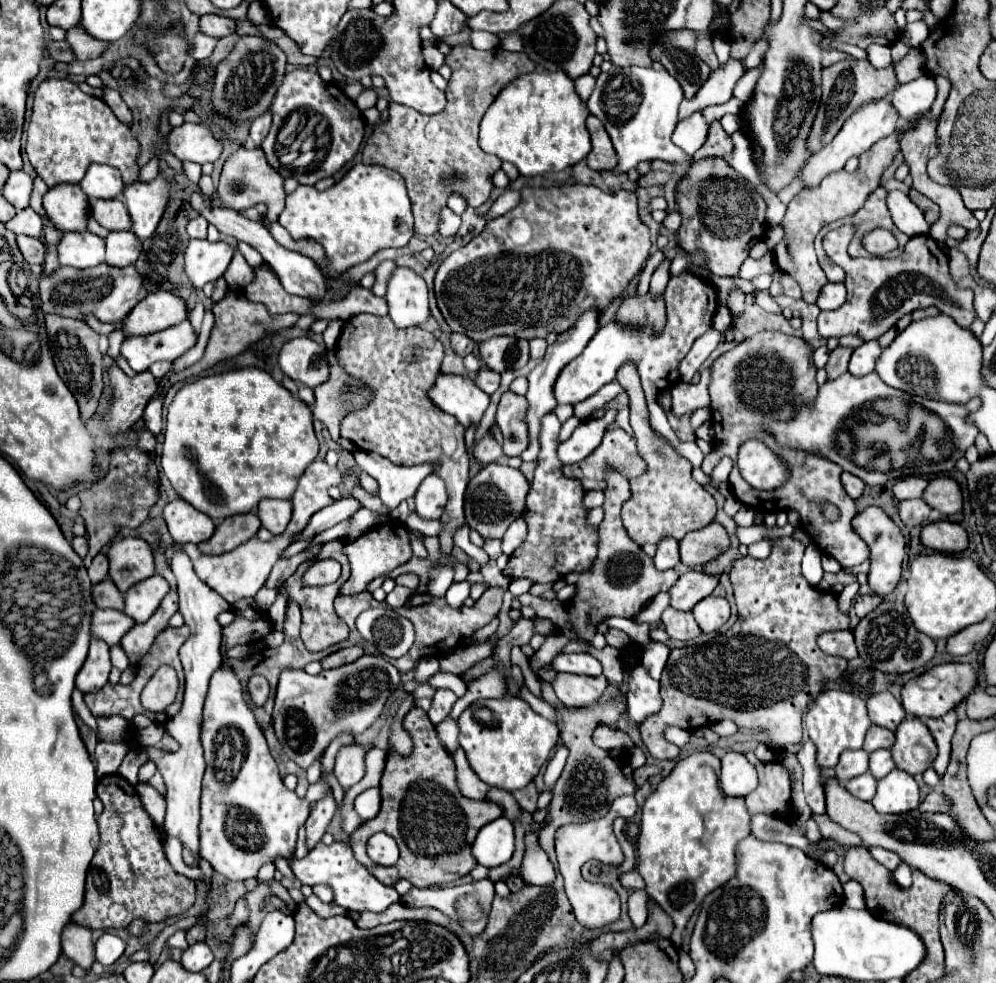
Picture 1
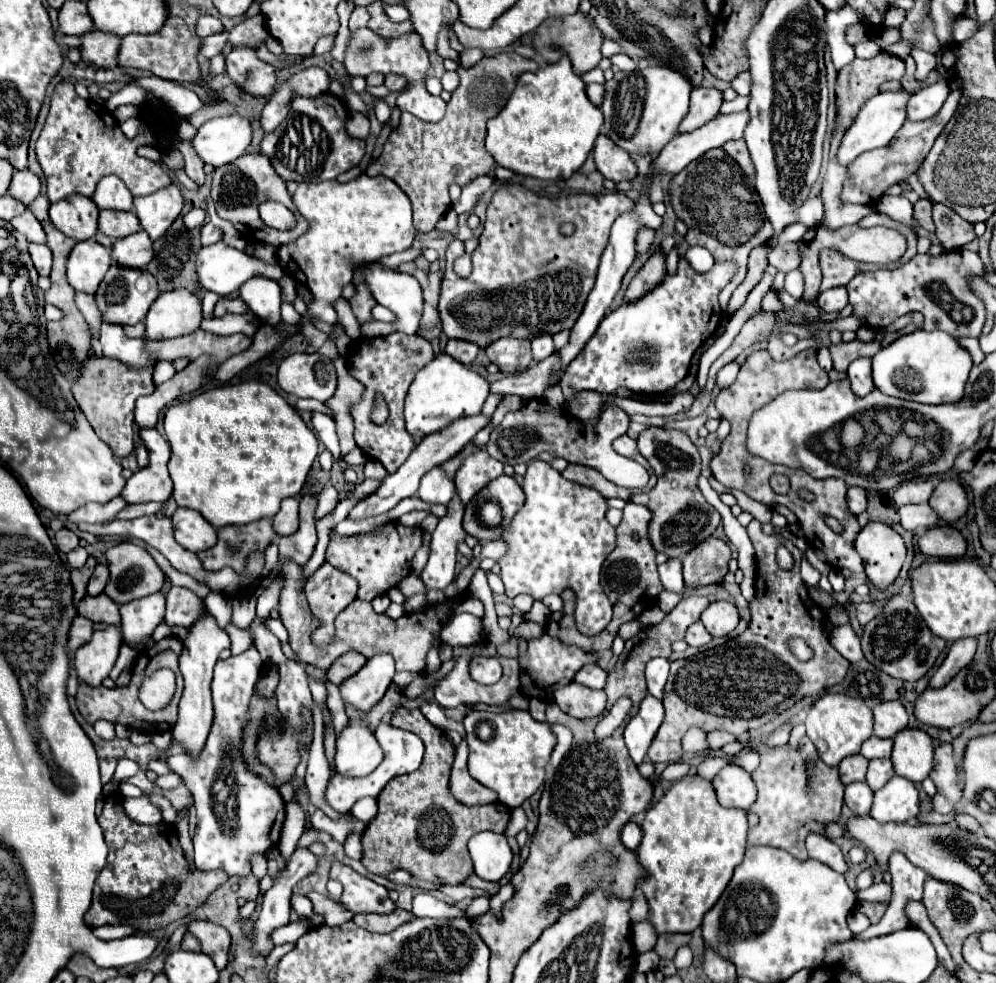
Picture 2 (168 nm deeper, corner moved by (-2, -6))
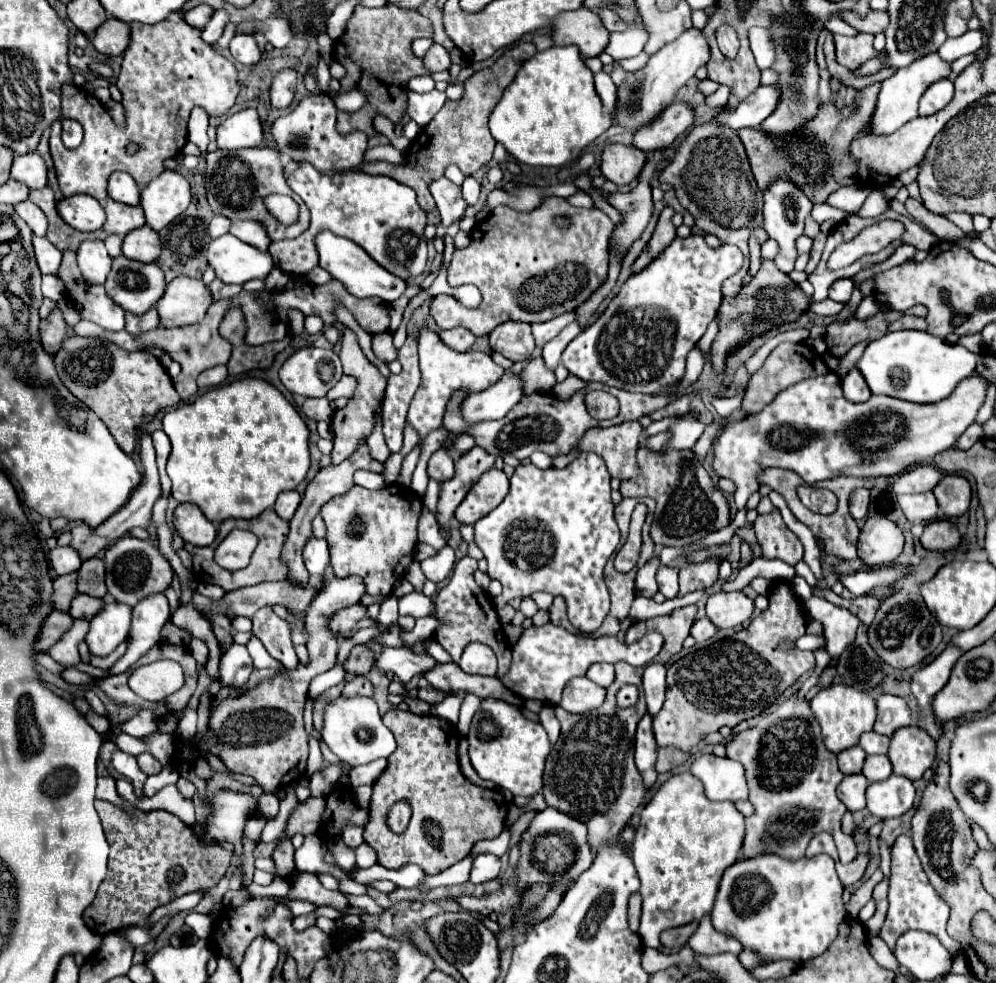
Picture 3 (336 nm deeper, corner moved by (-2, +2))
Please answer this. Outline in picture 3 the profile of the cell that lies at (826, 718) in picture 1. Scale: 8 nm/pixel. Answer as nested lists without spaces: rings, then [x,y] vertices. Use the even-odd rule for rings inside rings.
[[[829,685],[821,689],[811,699],[811,709],[821,725],[825,745],[831,749],[831,753],[841,753],[843,749],[855,747],[859,743],[861,733],[873,729],[877,717],[875,699],[871,699],[867,693],[861,693],[859,689],[849,689],[849,685]]]

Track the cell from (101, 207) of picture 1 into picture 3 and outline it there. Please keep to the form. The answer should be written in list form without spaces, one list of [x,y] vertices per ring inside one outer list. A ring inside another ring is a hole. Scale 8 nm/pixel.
[[[109,197],[105,201],[105,213],[107,213],[107,221],[105,221],[103,229],[107,233],[127,235],[129,231],[139,229],[139,227],[145,225],[145,213],[143,213],[141,207],[123,205],[123,203],[117,203]]]

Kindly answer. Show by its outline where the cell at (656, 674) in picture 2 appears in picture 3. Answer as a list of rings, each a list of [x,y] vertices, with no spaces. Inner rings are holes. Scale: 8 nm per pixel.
[[[649,663],[643,673],[643,691],[645,691],[645,703],[647,713],[655,717],[665,701],[665,665]]]

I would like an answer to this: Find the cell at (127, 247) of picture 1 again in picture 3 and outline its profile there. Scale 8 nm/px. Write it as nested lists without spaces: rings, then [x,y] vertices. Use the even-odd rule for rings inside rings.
[[[143,225],[127,233],[123,241],[123,255],[141,263],[155,263],[161,255],[161,241],[157,231],[149,229],[149,225]]]

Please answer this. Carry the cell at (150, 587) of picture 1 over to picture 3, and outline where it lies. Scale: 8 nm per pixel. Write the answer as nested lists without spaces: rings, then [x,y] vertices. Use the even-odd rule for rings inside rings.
[[[155,593],[155,595],[149,595],[145,601],[139,601],[137,607],[133,607],[133,623],[127,639],[129,649],[109,669],[109,675],[123,673],[153,645],[157,645],[161,639],[161,629],[169,621],[169,617],[171,617],[171,611],[169,611],[167,597],[163,593]]]

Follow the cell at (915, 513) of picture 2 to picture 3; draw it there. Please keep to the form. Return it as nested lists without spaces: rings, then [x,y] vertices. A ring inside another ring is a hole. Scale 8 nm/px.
[[[931,491],[921,495],[901,495],[899,507],[911,523],[929,523],[939,517],[939,505]]]

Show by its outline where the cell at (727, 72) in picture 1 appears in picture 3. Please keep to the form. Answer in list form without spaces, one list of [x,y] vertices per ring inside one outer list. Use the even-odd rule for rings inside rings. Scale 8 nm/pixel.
[[[675,103],[667,107],[653,123],[637,129],[631,139],[631,145],[645,153],[655,153],[657,149],[673,145],[681,135],[687,133],[691,125],[693,111],[685,103]]]

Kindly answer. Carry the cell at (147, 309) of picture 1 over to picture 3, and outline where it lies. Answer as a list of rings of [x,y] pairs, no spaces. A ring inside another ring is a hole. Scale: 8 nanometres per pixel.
[[[175,277],[157,303],[157,311],[163,327],[191,325],[203,321],[211,303],[213,297],[209,287],[201,279]]]

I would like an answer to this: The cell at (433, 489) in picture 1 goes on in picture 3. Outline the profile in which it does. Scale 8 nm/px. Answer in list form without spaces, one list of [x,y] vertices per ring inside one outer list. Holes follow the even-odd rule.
[[[439,449],[431,455],[429,459],[429,467],[427,467],[427,473],[431,479],[435,479],[437,483],[441,481],[449,481],[449,477],[453,477],[455,473],[455,463],[453,463],[453,457],[447,449]]]

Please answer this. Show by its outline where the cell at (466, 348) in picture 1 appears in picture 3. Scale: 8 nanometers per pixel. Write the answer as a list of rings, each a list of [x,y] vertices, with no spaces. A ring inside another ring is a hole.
[[[451,329],[451,331],[439,331],[441,341],[455,349],[455,351],[469,351],[471,345],[475,343],[475,337],[467,329]]]

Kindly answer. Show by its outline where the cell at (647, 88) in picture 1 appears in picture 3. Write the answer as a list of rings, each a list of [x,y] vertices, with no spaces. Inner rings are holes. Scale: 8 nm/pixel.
[[[697,27],[687,29],[675,41],[661,47],[655,55],[651,55],[645,69],[627,73],[625,85],[619,87],[619,103],[617,103],[617,113],[615,113],[619,123],[627,129],[637,131],[639,125],[647,125],[649,121],[659,117],[663,113],[663,109],[669,103],[673,103],[677,91],[695,75],[695,71],[699,67],[707,65],[709,55],[711,55],[709,43],[707,43],[703,31]]]

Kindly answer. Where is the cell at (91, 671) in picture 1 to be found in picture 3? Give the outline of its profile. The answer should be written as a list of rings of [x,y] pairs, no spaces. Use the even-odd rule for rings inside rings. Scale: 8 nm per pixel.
[[[107,601],[105,609],[91,619],[89,633],[85,637],[89,651],[105,657],[117,649],[129,635],[131,627],[131,607],[117,601]]]

